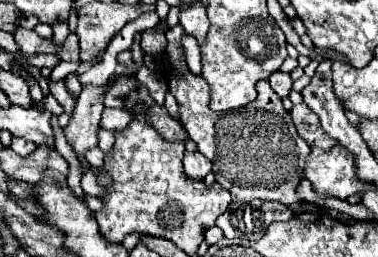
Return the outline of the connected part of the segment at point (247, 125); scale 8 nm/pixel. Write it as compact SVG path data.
M189 70L183 74L167 74L167 86L169 92L175 96L177 104L179 104L179 112L181 112L181 124L183 128L189 132L189 138L197 144L199 152L205 154L211 164L213 164L213 174L215 180L231 192L233 198L239 200L275 200L281 202L285 206L289 206L295 214L303 212L303 206L297 198L297 186L303 180L303 170L305 170L305 160L311 152L309 144L297 134L293 122L291 122L291 114L283 108L281 98L273 92L273 88L269 86L267 80L259 80L257 82L257 98L247 104L245 108L237 110L237 112L225 112L219 116L219 112L213 112L209 108L209 86L205 84L205 80L201 76L191 74Z

